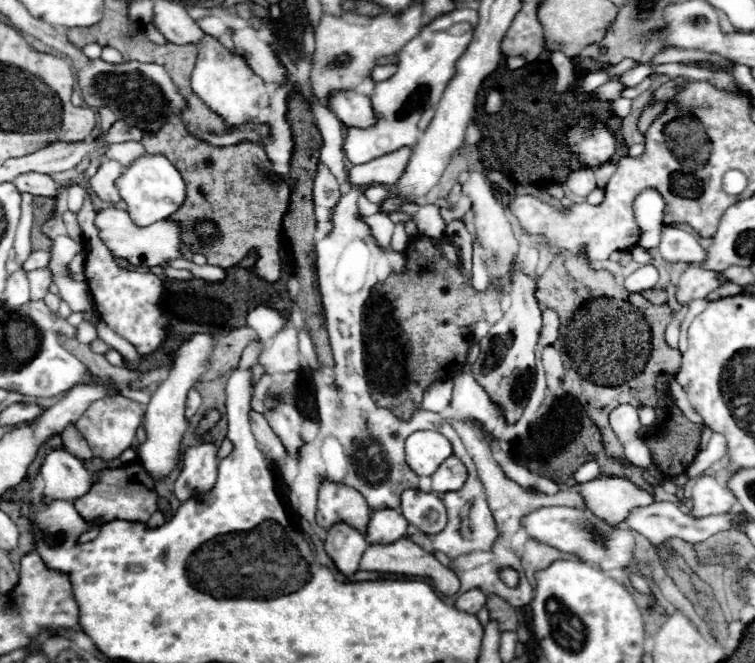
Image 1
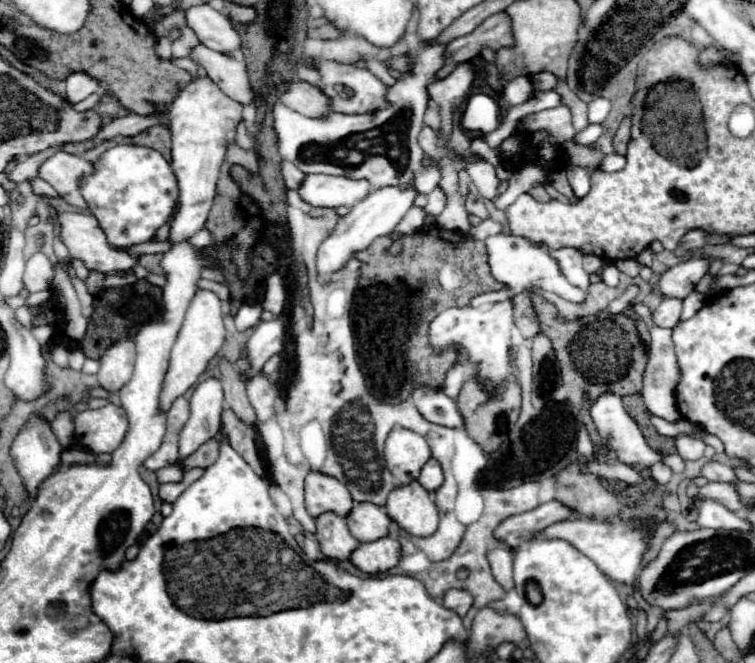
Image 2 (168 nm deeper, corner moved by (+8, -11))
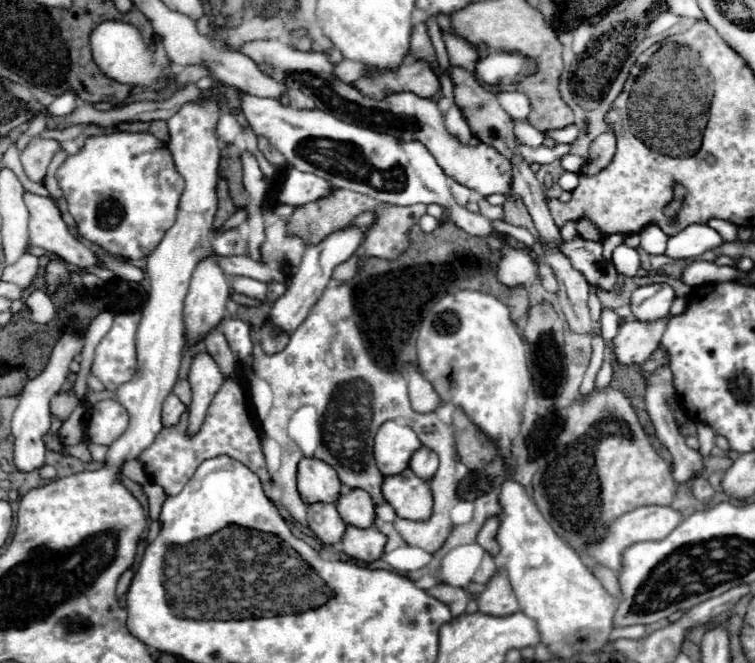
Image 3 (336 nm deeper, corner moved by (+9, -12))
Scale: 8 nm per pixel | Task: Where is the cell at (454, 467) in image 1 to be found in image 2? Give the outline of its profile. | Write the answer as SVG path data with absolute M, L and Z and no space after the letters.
M430 458L430 460L426 462L426 466L422 466L422 472L420 472L418 482L420 482L426 490L430 490L430 492L440 488L440 484L444 482L444 474L442 474L440 464L438 464L434 458Z

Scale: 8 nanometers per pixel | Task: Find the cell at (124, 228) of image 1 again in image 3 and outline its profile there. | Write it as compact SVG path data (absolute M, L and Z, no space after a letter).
M25 193L25 203L29 207L29 243L35 247L49 249L57 253L71 265L81 269L99 265L97 255L79 239L75 239L61 219L57 205L49 197L39 197Z

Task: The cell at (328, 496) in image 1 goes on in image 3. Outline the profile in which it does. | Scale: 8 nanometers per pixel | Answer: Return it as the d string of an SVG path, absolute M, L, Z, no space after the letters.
M301 459L297 475L299 495L307 505L313 503L335 503L341 495L341 481L337 473L327 463L319 459Z

